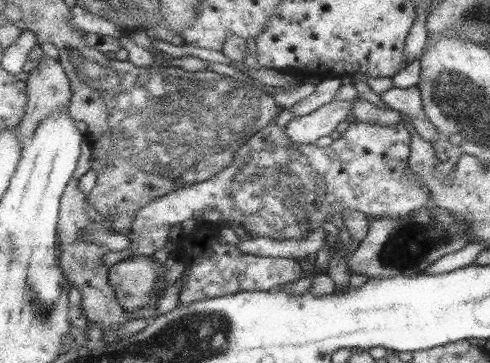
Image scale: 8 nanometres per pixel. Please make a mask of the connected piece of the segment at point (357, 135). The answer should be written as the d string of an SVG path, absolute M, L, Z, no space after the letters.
M351 120L348 128L328 147L316 147L315 144L296 144L287 135L286 125L280 127L272 121L240 149L236 160L220 174L201 183L178 188L141 208L127 234L131 240L130 258L154 256L154 252L168 242L174 224L193 219L204 210L217 210L229 226L242 227L252 238L260 236L276 240L302 239L312 229L324 226L324 220L330 221L330 212L341 213L345 208L365 214L367 224L380 218L404 218L412 211L427 206L429 199L429 192L411 181L400 167L406 164L410 154L410 135L411 128L402 121L377 125Z

